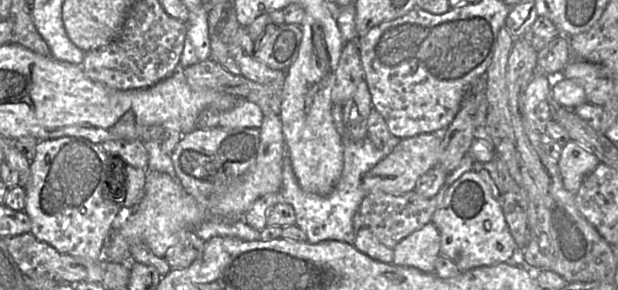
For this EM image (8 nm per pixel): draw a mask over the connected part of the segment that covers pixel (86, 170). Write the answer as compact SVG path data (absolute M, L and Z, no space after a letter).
M65 136L38 141L35 156L29 166L30 177L24 188L24 212L31 221L30 233L61 254L91 260L103 259L102 249L114 230L114 221L119 221L123 213L121 202L115 202L108 196L107 190L112 185L109 161L110 155L101 148L101 144L94 144L81 137Z

